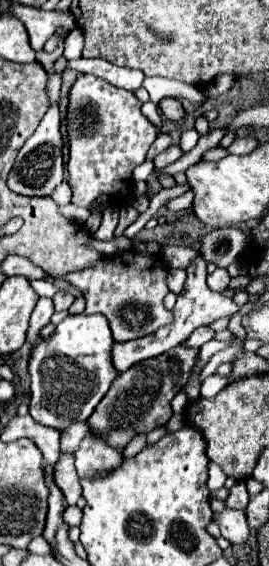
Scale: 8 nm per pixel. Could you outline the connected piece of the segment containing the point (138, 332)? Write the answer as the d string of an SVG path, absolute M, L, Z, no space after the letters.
M130 250L112 258L100 258L82 270L62 276L62 280L70 282L82 292L86 300L86 314L104 314L112 328L114 340L128 342L154 334L158 328L174 322L172 312L164 308L164 296L170 292L166 276L168 266L162 258Z

